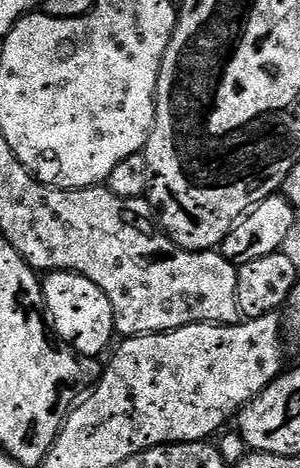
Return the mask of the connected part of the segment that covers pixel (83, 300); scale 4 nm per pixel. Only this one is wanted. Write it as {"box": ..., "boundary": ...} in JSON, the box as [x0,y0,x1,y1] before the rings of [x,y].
{"box":[42,271,115,356],"boundary":[[[51,271],[42,279],[42,296],[46,302],[45,314],[53,330],[79,356],[100,354],[109,345],[110,338],[115,338],[112,301],[108,301],[100,285],[92,285],[88,277],[71,271]]]}

